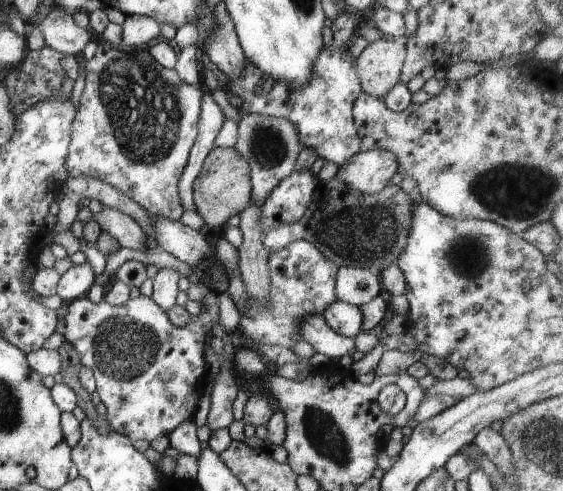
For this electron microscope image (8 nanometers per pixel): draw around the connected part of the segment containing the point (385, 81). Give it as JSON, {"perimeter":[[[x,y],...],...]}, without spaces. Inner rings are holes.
{"perimeter":[[[385,37],[369,43],[354,61],[362,92],[383,99],[400,82],[406,57],[405,43],[389,42]]]}

